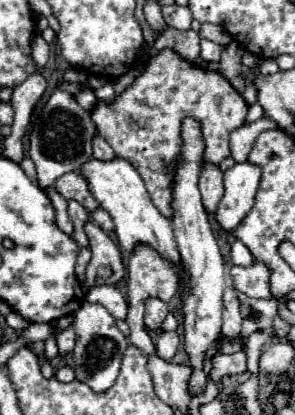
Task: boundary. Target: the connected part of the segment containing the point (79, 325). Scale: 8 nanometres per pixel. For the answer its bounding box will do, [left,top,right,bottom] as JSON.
[74,303,130,393]

